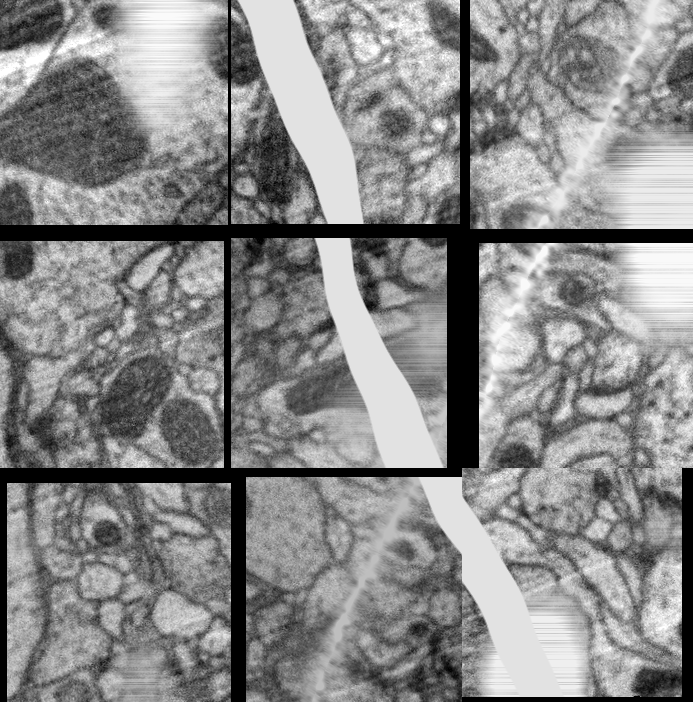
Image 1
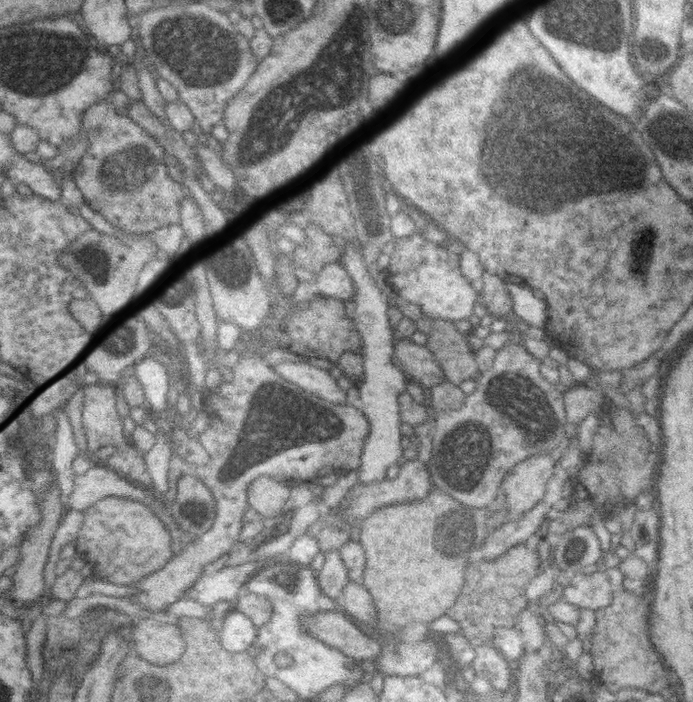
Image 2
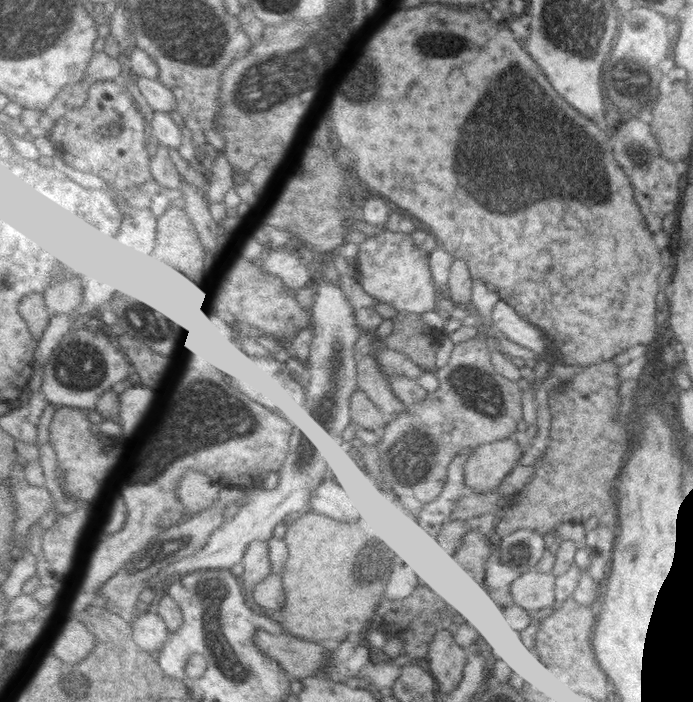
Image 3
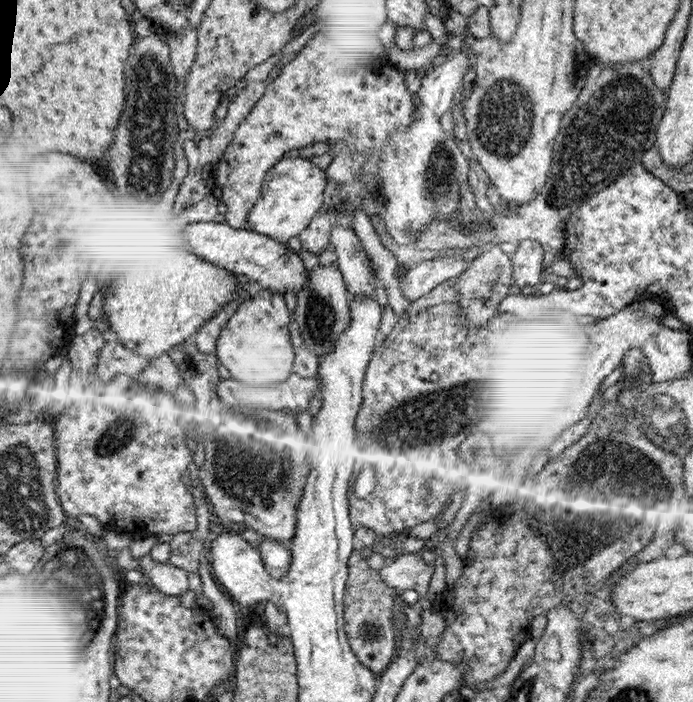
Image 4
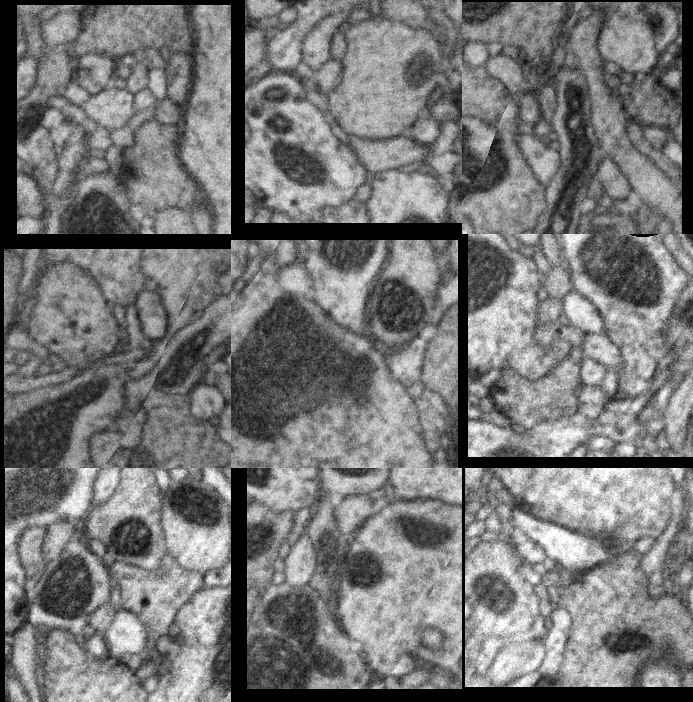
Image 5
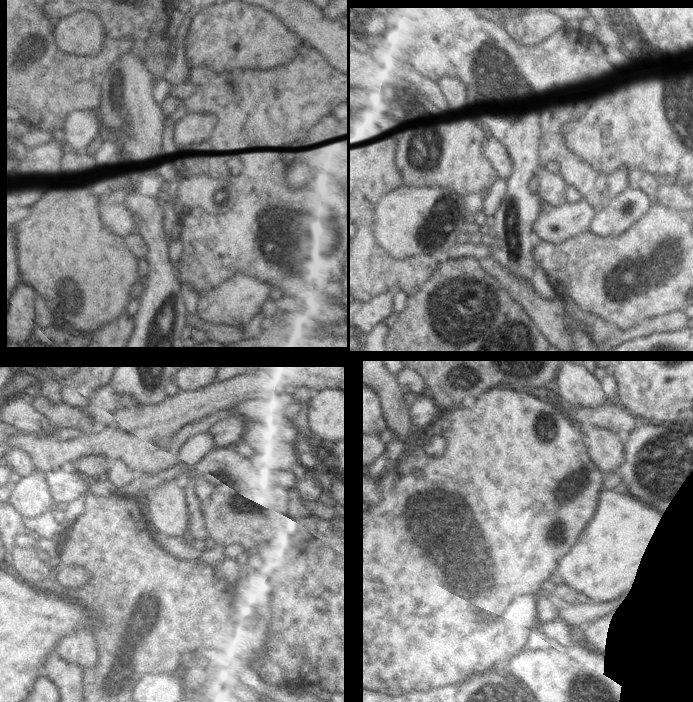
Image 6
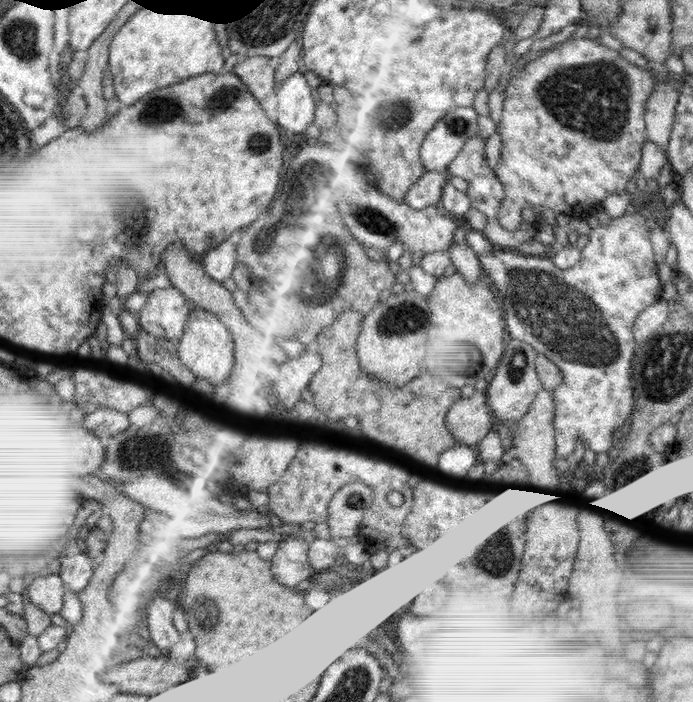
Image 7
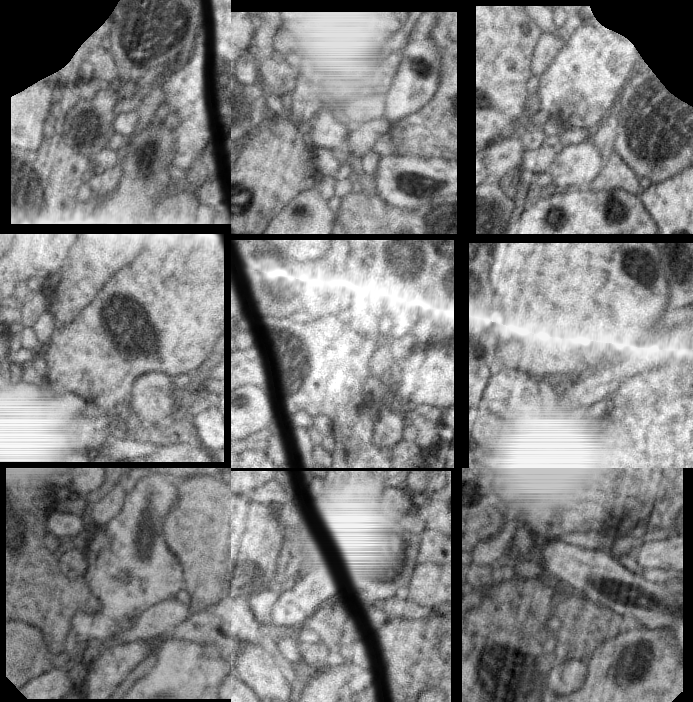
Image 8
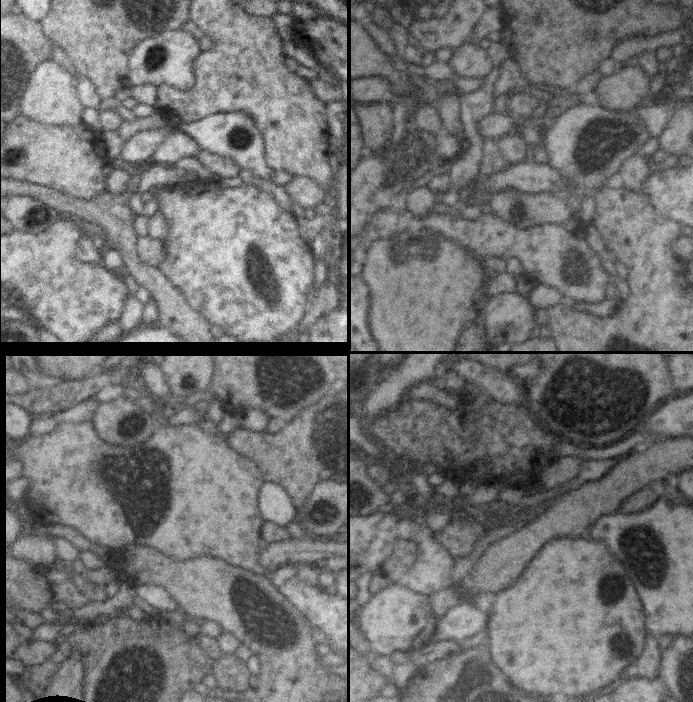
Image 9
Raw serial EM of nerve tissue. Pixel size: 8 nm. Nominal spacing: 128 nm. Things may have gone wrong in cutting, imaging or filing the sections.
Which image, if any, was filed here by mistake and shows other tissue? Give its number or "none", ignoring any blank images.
4

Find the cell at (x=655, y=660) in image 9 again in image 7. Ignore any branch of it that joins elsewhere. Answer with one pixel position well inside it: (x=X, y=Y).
(x=258, y=73)

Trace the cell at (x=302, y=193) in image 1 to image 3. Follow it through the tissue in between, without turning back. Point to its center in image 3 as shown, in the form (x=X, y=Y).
(x=333, y=382)

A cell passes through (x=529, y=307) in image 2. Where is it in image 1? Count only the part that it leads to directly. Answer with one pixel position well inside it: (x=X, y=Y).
(x=137, y=278)

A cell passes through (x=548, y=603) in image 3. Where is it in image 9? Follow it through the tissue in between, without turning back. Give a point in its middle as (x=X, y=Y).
(x=470, y=60)

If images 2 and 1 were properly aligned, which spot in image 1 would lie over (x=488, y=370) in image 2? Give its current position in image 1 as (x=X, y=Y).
(x=166, y=348)

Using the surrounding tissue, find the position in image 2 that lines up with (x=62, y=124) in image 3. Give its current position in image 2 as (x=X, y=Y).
(x=91, y=162)

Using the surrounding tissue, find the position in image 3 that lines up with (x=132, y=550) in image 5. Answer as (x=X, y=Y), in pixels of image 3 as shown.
(x=150, y=328)

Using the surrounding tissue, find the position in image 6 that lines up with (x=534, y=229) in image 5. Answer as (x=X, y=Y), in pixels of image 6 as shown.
(x=190, y=254)

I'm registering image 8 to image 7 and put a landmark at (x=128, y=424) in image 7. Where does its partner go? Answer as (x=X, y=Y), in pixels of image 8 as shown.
(x=401, y=538)

